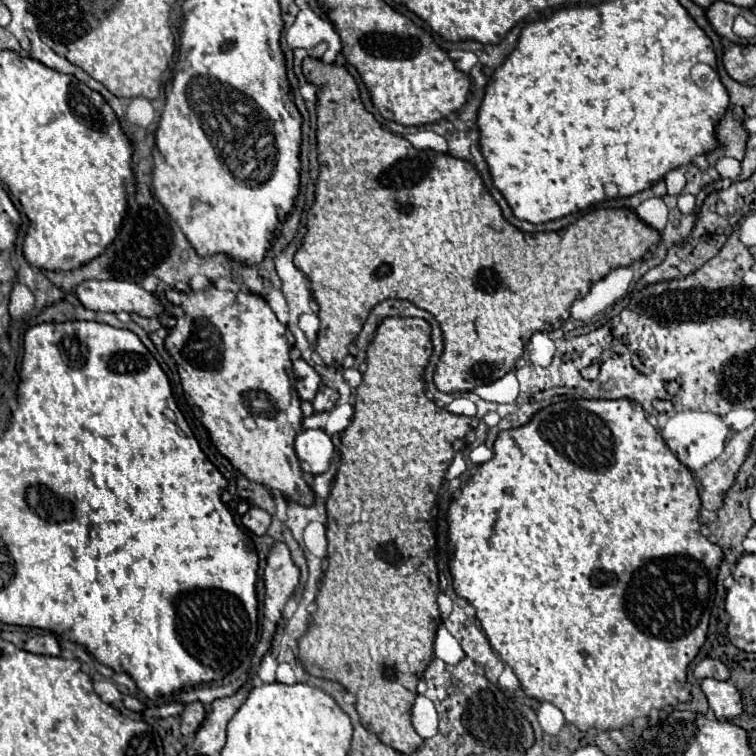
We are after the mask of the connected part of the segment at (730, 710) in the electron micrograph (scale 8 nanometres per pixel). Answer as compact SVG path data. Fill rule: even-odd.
M702 679L700 687L702 687L702 691L708 699L708 707L714 711L716 719L724 721L724 719L738 717L742 713L740 693L738 693L738 689L734 687L732 681Z

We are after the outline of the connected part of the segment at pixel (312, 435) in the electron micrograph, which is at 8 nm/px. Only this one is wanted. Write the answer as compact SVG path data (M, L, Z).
M310 429L310 431L298 433L298 437L294 441L294 449L300 459L302 471L306 471L310 475L320 475L330 465L334 445L324 431Z

